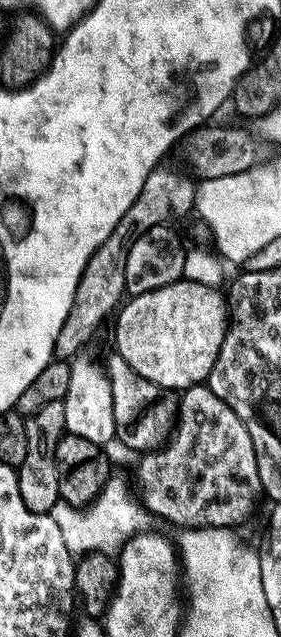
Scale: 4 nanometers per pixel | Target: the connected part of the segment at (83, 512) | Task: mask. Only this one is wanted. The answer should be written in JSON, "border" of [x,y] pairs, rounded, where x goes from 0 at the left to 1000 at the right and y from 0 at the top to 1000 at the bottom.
{"border":[[[395,747],[317,794],[267,797],[210,791],[192,796],[185,810],[199,816],[199,829],[214,829],[214,841],[228,841],[228,854],[242,854],[253,870],[391,870],[416,865],[427,854],[445,854],[459,845],[530,827],[520,824],[541,818],[541,808],[484,780],[470,763],[466,769],[441,752]]]}

